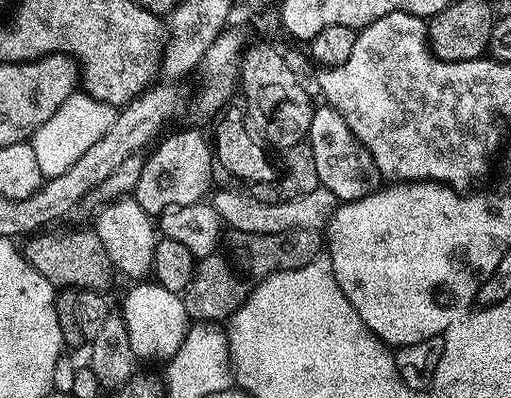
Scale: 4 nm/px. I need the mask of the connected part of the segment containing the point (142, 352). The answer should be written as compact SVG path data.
M154 280L137 283L125 296L120 310L127 328L132 353L140 361L161 360L167 362L179 350L189 325L184 299L176 292L161 287Z

